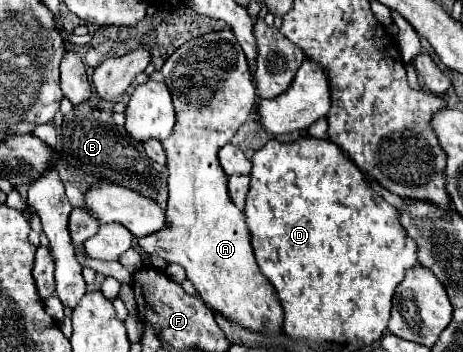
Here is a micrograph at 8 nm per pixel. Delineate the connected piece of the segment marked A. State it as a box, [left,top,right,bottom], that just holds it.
[139,29,283,335]

